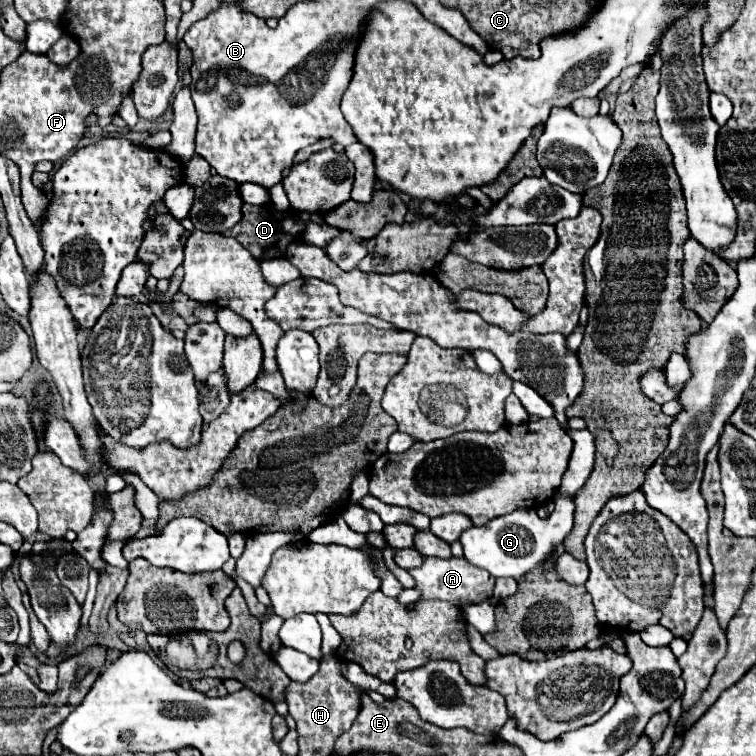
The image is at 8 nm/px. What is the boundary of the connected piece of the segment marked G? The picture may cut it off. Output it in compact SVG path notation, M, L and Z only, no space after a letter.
M568 497L556 499L556 509L548 519L540 519L532 509L518 509L514 513L496 517L490 525L470 527L462 533L460 543L464 547L464 557L480 569L486 569L494 577L514 577L520 579L540 563L544 563L552 551L564 541L572 529L574 501Z

